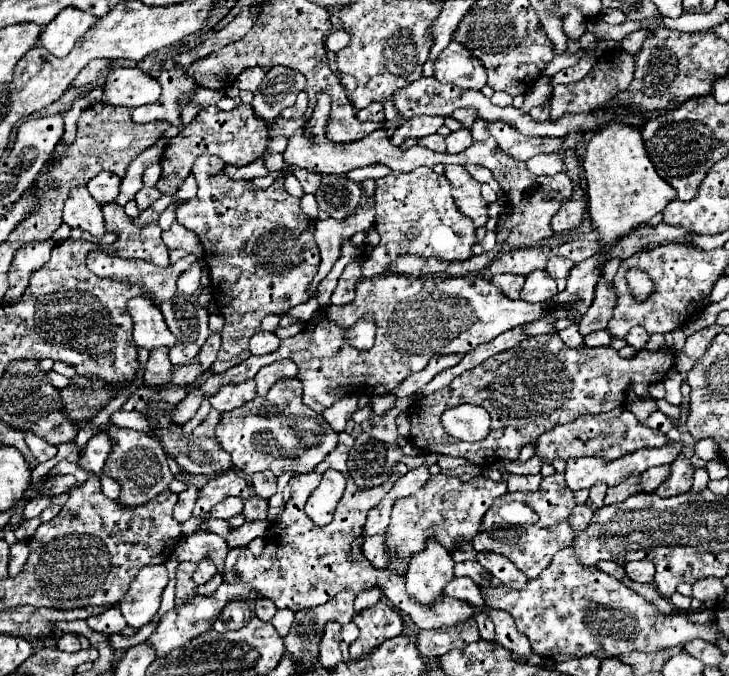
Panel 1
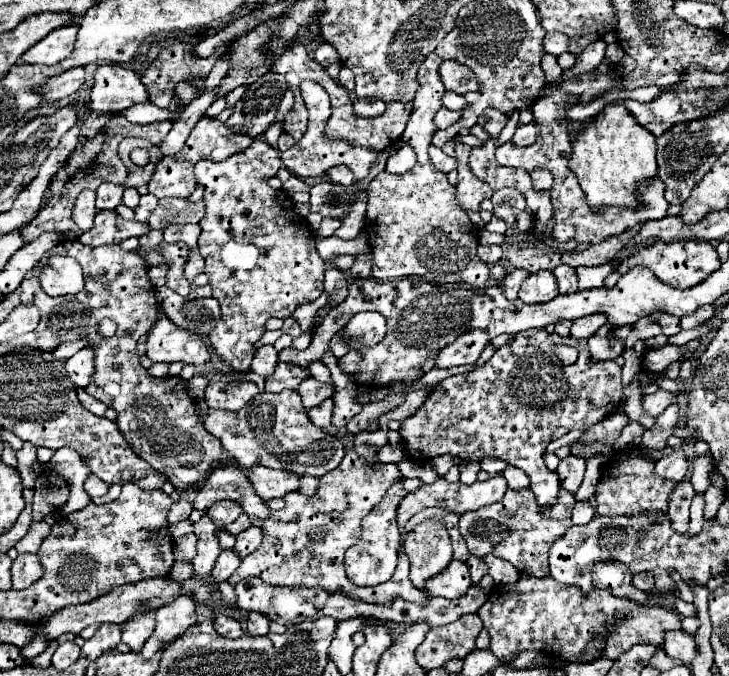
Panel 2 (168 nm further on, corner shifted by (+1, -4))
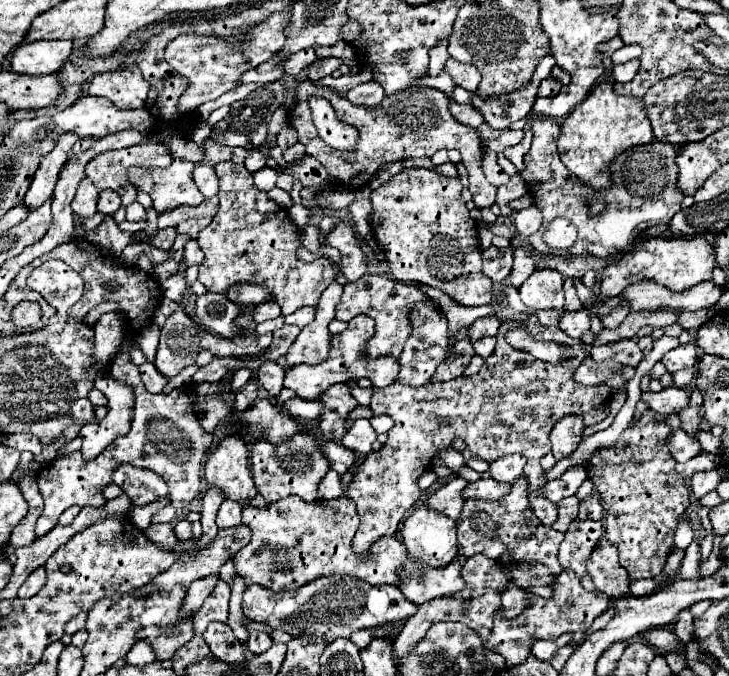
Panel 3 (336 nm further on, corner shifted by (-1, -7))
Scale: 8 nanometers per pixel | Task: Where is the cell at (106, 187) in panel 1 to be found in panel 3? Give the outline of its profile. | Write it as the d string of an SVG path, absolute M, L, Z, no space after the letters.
M100 191L100 197L98 197L98 211L104 213L104 215L114 215L118 209L120 209L122 201L120 201L120 195L116 191Z

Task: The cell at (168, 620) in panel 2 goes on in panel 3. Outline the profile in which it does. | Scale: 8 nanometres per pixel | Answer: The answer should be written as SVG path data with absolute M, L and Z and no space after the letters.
M208 575L206 579L198 579L194 585L188 587L188 595L184 599L184 607L182 607L182 615L194 615L204 599L210 595L210 591L214 591L214 583L218 581L218 575Z

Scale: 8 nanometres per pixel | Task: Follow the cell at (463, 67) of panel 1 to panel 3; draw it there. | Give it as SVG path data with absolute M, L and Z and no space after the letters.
M448 59L444 69L450 73L454 83L464 87L466 91L474 91L480 83L480 77L482 77L476 67L470 67L468 63L458 63L456 59Z

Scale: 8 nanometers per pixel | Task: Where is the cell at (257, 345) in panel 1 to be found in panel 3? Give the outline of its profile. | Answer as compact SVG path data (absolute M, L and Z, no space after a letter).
M264 361L258 369L258 375L256 379L260 381L260 385L268 391L268 397L270 399L276 399L280 395L280 391L284 389L282 385L282 379L284 379L284 369L274 363L274 361Z

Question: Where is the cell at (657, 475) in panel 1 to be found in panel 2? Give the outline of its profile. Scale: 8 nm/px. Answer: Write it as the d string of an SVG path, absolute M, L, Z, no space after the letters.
M676 448L676 452L664 456L662 460L656 462L656 468L654 468L656 476L660 476L662 480L674 480L674 482L680 482L686 478L686 472L688 472L688 462L686 462L686 454Z

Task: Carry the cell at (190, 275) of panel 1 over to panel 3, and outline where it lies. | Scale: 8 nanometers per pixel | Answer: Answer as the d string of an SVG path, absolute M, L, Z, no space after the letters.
M188 239L186 245L184 245L184 263L186 265L200 265L204 261L204 255L202 255L202 249L198 247L196 239Z

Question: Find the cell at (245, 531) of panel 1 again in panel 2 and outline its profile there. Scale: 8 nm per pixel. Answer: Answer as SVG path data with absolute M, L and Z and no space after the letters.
M222 550L222 554L216 560L216 566L212 570L212 578L214 578L212 584L228 580L236 572L240 562L242 562L242 558L238 556L238 552L234 552L234 550Z

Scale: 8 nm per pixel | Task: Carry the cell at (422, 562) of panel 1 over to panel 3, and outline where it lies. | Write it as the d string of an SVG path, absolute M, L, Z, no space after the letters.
M422 503L404 521L402 541L422 563L444 567L456 557L456 523Z

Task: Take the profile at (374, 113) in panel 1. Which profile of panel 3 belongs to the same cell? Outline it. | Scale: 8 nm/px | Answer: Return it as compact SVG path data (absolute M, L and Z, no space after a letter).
M364 83L364 85L356 85L352 87L346 97L354 103L354 105L364 105L364 107L376 107L380 105L380 101L384 99L384 91L380 83Z

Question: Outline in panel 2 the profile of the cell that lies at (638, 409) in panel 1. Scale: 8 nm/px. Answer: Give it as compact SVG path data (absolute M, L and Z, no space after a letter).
M658 390L654 394L644 394L642 396L642 408L644 408L644 414L656 418L668 404L676 402L676 396L672 392L666 392L666 390Z

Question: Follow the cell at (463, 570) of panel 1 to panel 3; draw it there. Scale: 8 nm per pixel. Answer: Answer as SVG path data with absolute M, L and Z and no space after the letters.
M510 585L510 589L506 589L500 597L502 597L502 609L508 611L506 619L514 619L514 615L518 615L518 611L522 611L526 603L530 603L528 595L516 585Z

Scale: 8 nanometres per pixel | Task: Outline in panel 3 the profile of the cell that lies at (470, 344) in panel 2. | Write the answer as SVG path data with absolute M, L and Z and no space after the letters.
M494 315L476 319L476 321L470 325L470 339L472 339L472 341L478 341L478 339L488 337L488 335L494 337L494 335L498 333L498 327L500 327L500 319L494 319Z

